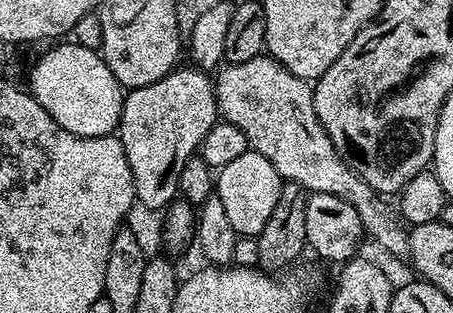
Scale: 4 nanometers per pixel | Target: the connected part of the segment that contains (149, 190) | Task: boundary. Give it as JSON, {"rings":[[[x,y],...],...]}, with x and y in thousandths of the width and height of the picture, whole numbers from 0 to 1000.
{"rings":[[[430,211],[413,214],[391,214],[349,262],[289,284],[274,310],[260,431],[296,556],[302,642],[340,668],[369,668],[391,636],[402,530],[435,495],[442,457],[481,393],[470,246]]]}

